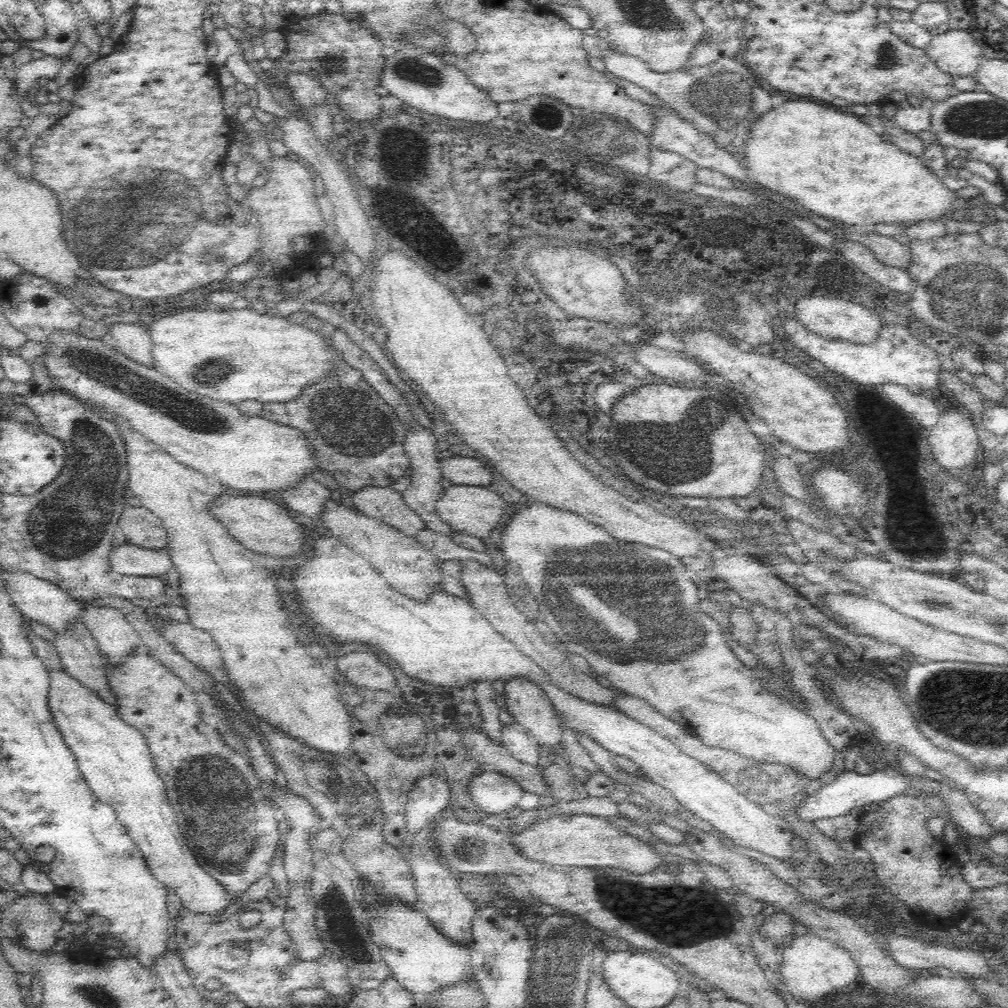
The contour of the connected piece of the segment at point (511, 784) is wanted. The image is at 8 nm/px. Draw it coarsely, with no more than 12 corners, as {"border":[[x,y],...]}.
{"border":[[494,770],[468,782],[478,811],[505,815],[525,790]]}

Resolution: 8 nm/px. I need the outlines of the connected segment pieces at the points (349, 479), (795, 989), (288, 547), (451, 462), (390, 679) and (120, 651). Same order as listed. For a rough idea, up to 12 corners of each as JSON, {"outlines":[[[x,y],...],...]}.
{"outlines":[[[285,319],[324,337],[334,370],[259,415],[303,432],[352,506],[410,467],[406,428],[348,365],[332,322]],[[813,932],[783,949],[788,992],[811,1007],[859,980],[839,942]],[[259,494],[225,495],[208,511],[265,558],[298,556],[294,514]],[[441,457],[440,475],[453,485],[490,487],[482,459]],[[372,652],[344,654],[336,669],[352,687],[387,695],[396,679]],[[86,606],[81,620],[99,654],[120,663],[138,644],[116,608]]]}

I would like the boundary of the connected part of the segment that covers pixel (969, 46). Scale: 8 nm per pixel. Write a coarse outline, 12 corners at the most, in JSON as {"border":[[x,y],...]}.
{"border":[[960,28],[937,34],[925,48],[938,68],[974,77],[985,59]]}

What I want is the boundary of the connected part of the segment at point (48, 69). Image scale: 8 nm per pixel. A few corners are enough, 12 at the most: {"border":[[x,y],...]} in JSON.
{"border":[[50,55],[21,64],[14,81],[20,101],[36,82],[58,74],[64,59]]}

